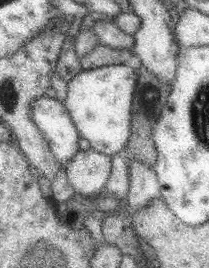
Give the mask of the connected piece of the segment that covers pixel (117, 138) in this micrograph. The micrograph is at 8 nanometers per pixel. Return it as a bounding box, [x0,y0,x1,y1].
[63,63,137,155]

